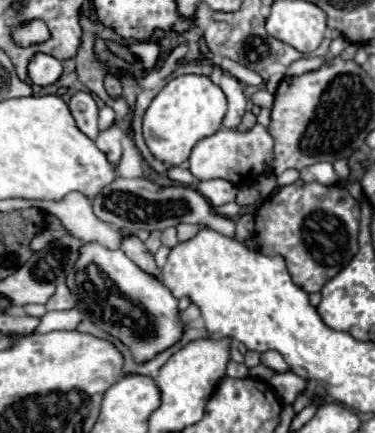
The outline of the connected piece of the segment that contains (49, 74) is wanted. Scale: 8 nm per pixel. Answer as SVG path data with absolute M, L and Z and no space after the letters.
M35 55L35 59L31 59L29 63L29 79L35 85L51 85L55 83L63 73L61 61L51 57L51 55Z

